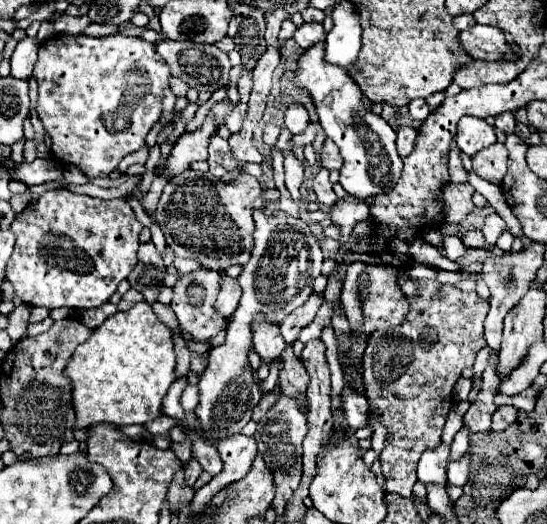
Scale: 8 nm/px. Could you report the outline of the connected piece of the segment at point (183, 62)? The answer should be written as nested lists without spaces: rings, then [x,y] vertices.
[[[165,39],[161,43],[155,43],[155,51],[165,59],[165,63],[171,67],[171,75],[177,75],[183,79],[189,87],[201,91],[215,93],[219,87],[225,87],[229,81],[229,57],[215,45],[201,45],[201,43],[191,43],[191,41],[171,41]]]

